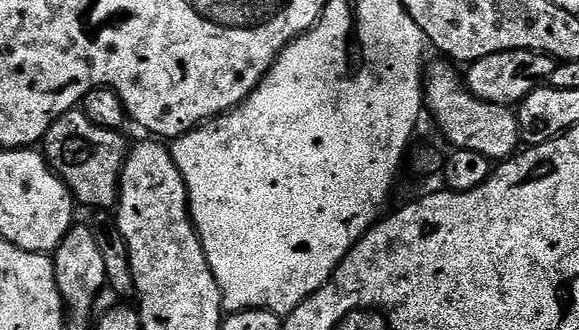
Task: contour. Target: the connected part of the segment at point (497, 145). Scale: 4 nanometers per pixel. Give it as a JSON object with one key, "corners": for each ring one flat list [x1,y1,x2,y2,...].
{"corners":[[438,61,426,67,423,93,426,109,435,117,440,132,452,142,454,149,473,148,492,160,510,158,521,146,518,113,512,107,498,106,477,97,467,89,460,71,458,74,450,61]]}

